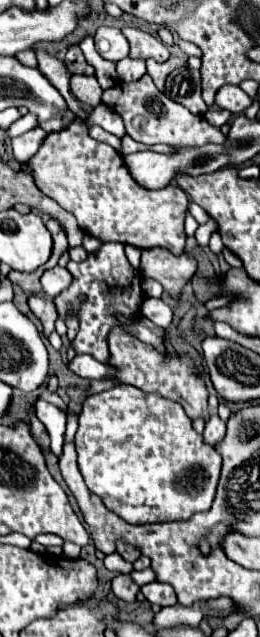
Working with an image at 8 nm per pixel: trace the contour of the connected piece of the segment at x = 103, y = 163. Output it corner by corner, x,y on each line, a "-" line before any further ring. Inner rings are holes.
82,122
48,134
28,166
34,184
64,210
74,214
82,232
102,242
122,242
140,250
166,248
176,256
184,252
186,192
176,184
162,190
148,190
134,182
124,158
112,146
90,138
88,128

